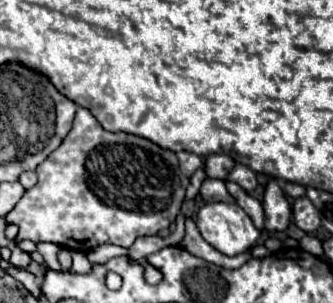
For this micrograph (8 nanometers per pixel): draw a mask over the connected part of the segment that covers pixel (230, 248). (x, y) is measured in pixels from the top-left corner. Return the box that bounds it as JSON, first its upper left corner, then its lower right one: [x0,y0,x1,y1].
[196,203,260,257]

